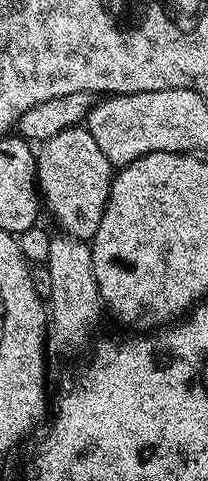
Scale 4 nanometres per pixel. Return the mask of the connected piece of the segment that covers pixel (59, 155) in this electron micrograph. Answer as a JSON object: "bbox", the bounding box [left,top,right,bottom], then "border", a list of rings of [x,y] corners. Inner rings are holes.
{"bbox":[36,126,115,240],"border":[[[88,126],[64,128],[40,144],[36,157],[39,195],[61,226],[58,228],[76,239],[92,240],[99,221],[103,221],[115,168],[103,157],[103,149],[99,149],[95,137],[91,137]]]}

